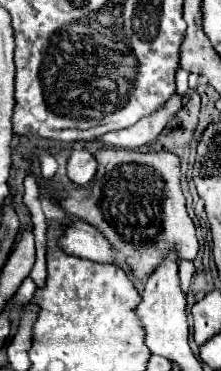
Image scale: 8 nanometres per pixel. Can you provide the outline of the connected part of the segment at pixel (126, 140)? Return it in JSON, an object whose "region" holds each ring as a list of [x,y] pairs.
{"region":[[[173,93],[167,99],[167,103],[161,109],[157,109],[155,113],[151,113],[149,117],[139,119],[135,125],[131,125],[127,129],[111,131],[111,133],[103,135],[99,141],[103,145],[123,147],[123,149],[137,149],[141,145],[147,145],[165,129],[165,125],[175,117],[175,113],[181,107],[183,107],[183,97],[179,93]]]}

